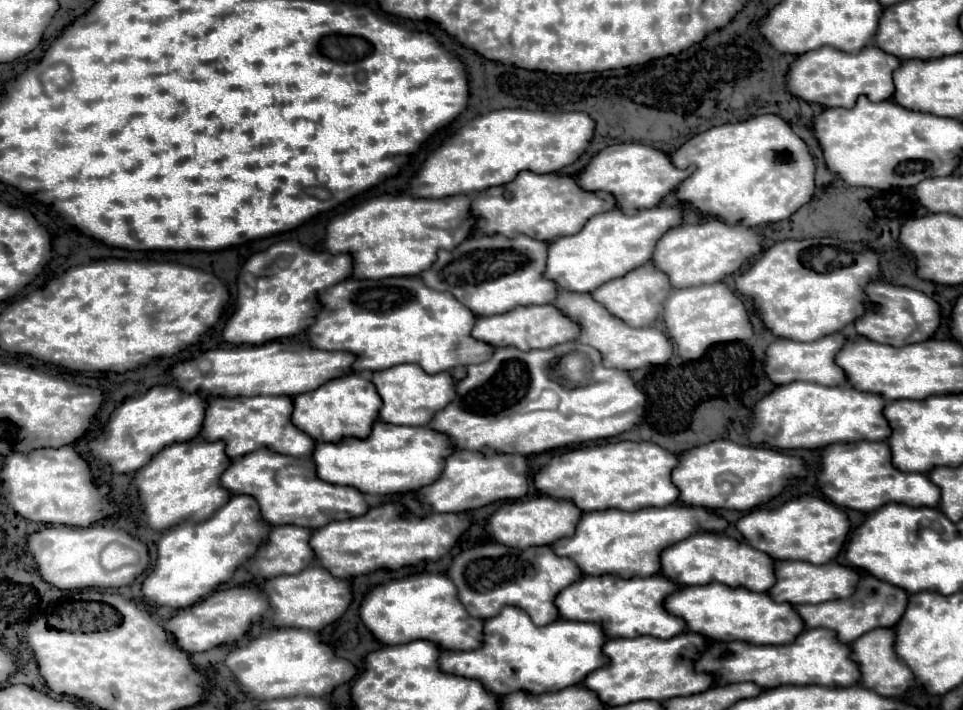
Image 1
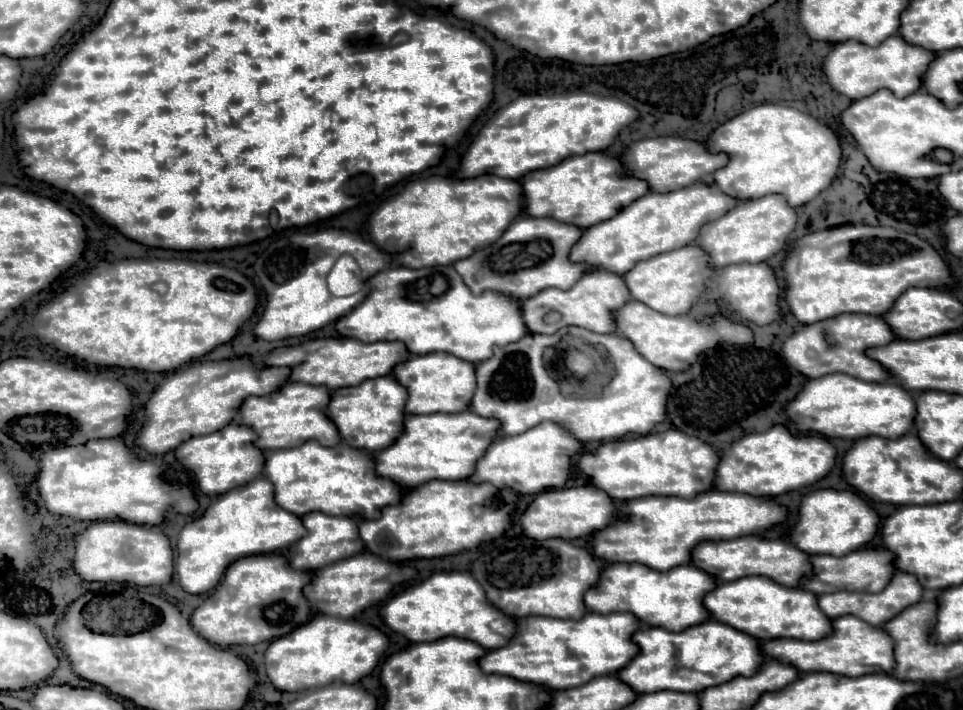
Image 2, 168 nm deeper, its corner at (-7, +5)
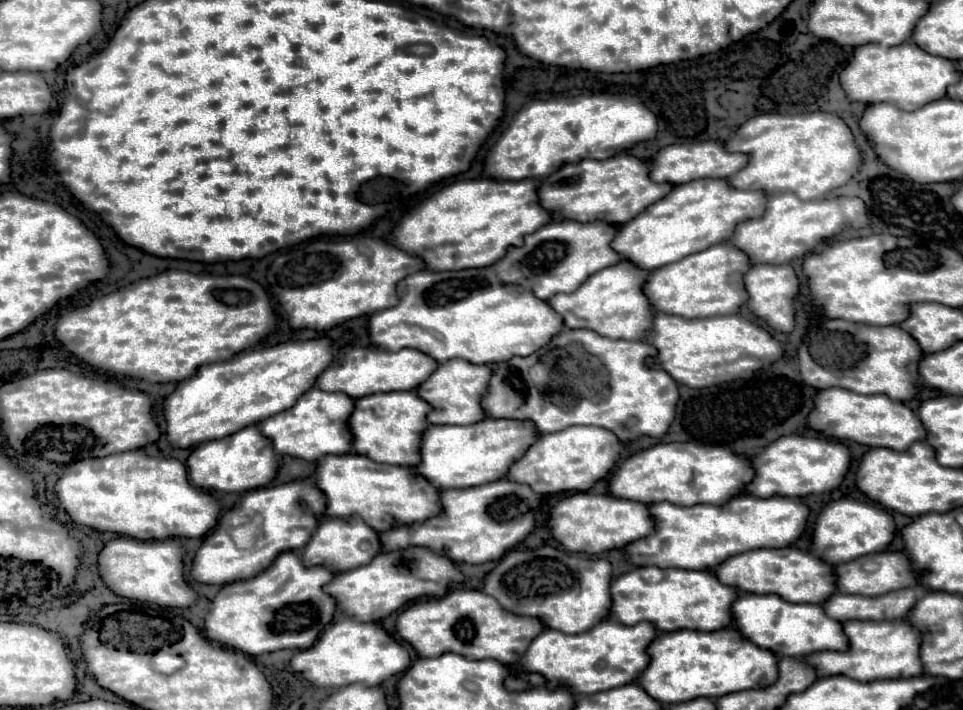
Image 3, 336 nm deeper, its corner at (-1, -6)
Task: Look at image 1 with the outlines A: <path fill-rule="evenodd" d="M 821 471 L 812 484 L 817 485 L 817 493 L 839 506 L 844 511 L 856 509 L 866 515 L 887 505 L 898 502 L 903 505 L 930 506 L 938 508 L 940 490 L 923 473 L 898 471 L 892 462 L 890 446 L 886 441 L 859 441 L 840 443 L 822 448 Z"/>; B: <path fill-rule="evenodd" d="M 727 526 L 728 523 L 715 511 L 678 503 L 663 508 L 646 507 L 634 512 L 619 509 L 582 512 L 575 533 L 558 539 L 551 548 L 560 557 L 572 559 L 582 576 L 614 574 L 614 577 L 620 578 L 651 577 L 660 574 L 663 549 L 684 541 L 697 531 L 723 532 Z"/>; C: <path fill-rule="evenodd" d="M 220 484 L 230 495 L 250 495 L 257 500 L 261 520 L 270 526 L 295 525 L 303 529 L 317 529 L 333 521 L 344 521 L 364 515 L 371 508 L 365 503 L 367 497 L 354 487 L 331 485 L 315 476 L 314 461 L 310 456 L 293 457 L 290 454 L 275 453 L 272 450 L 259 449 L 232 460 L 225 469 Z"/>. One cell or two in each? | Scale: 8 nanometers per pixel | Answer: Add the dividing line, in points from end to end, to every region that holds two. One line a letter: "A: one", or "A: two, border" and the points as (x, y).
A: one
B: one
C: one

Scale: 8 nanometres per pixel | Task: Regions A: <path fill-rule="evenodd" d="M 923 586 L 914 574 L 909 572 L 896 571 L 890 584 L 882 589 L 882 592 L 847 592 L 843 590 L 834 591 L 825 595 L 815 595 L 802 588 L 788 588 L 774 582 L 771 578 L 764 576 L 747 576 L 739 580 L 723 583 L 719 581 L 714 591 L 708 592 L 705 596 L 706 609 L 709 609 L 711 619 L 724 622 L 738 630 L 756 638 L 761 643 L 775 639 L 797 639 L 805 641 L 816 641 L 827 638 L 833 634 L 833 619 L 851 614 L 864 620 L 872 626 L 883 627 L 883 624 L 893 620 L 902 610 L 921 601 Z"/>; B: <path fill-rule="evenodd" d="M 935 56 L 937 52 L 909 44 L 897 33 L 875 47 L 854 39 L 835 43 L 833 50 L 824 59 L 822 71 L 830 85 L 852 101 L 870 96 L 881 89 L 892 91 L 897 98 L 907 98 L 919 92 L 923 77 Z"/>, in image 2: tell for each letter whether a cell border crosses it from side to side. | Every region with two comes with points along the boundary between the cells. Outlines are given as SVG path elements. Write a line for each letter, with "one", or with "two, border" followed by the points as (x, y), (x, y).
A: two, border (817, 595), (818, 606), (832, 619)
B: one

